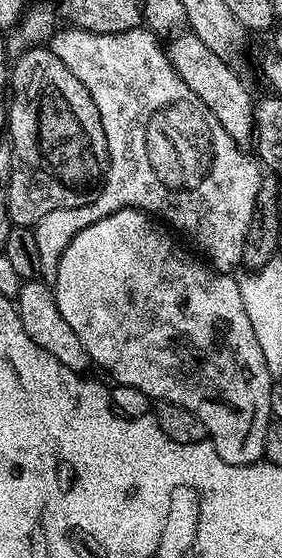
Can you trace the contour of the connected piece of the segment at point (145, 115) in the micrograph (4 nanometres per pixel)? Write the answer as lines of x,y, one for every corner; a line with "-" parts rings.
73,26
64,30
68,31
57,30
53,34
50,49
58,61
62,61
62,65
66,65
82,85
86,85
98,109
98,117
106,133
108,172
104,174
104,186
94,201
81,207
54,209
54,213
46,213
46,217
32,228
34,242
38,244
40,275
45,280
55,280
58,261
62,253
66,253
66,245
70,245
86,225
94,225
94,221
102,221
102,217
110,217
110,213
118,213
127,207
149,212
163,220
173,232
181,231
202,254
209,255
204,257
210,260
215,270
235,272
235,267
241,266
246,229
250,229
250,217
256,208
261,164
234,142
230,133
222,129
218,117
198,101
194,89
178,77
168,60
167,50
156,44
158,39
153,32
143,26
121,35
92,35

